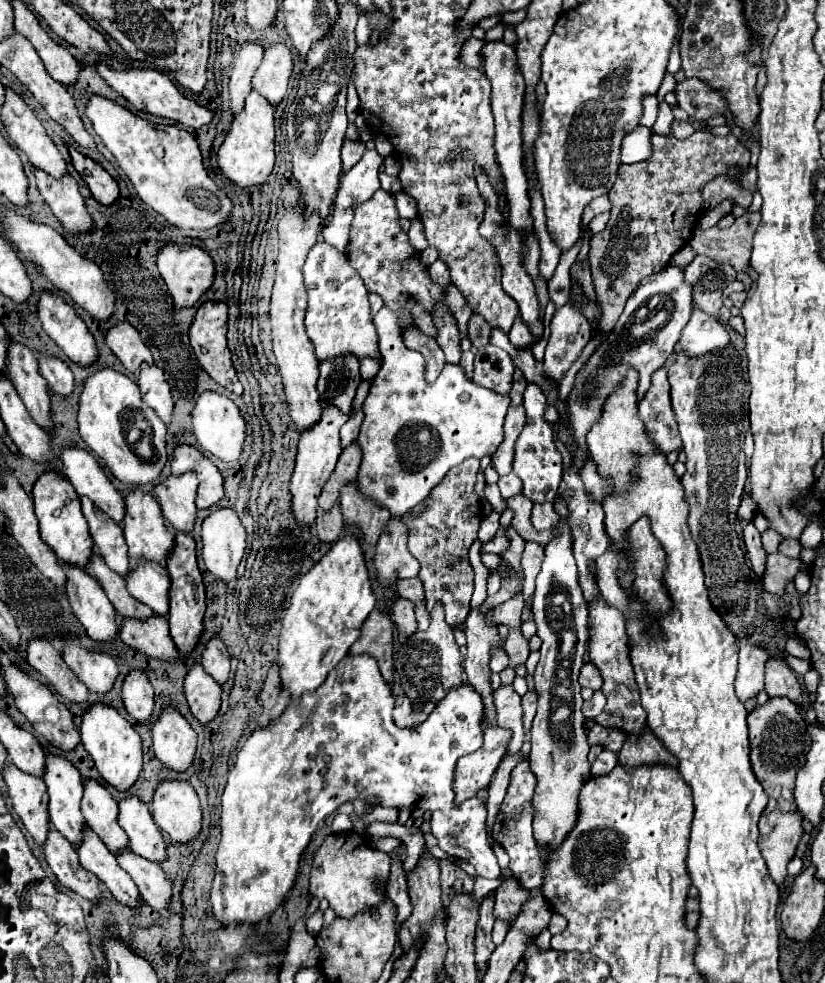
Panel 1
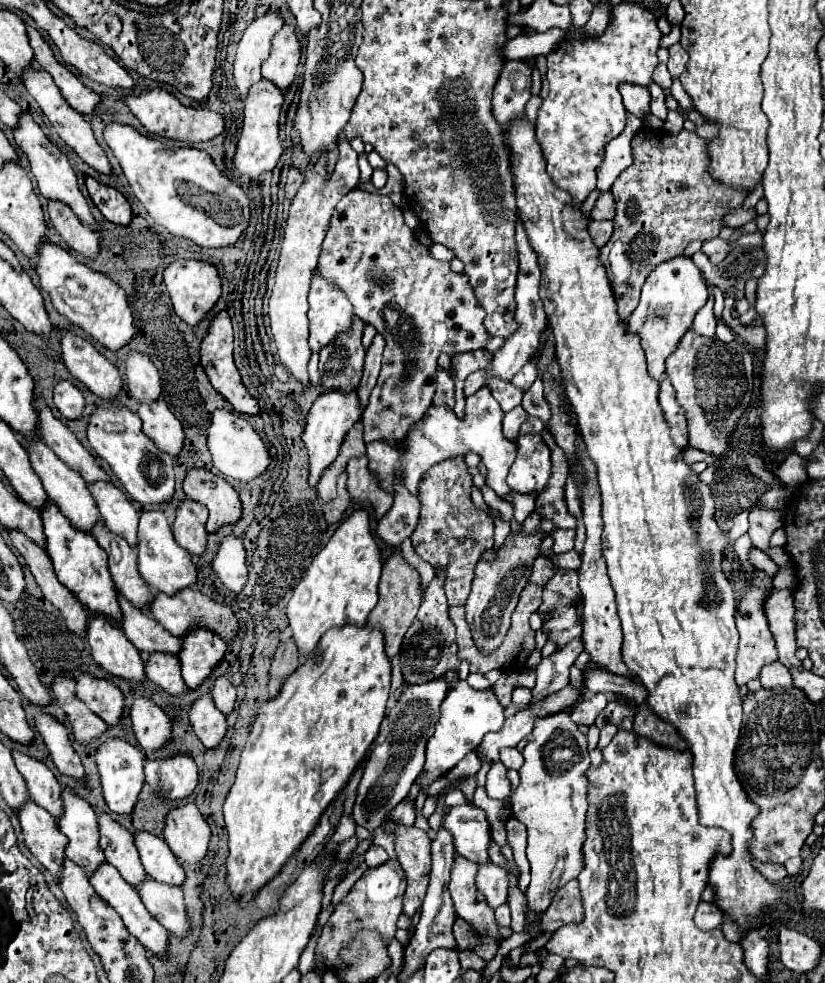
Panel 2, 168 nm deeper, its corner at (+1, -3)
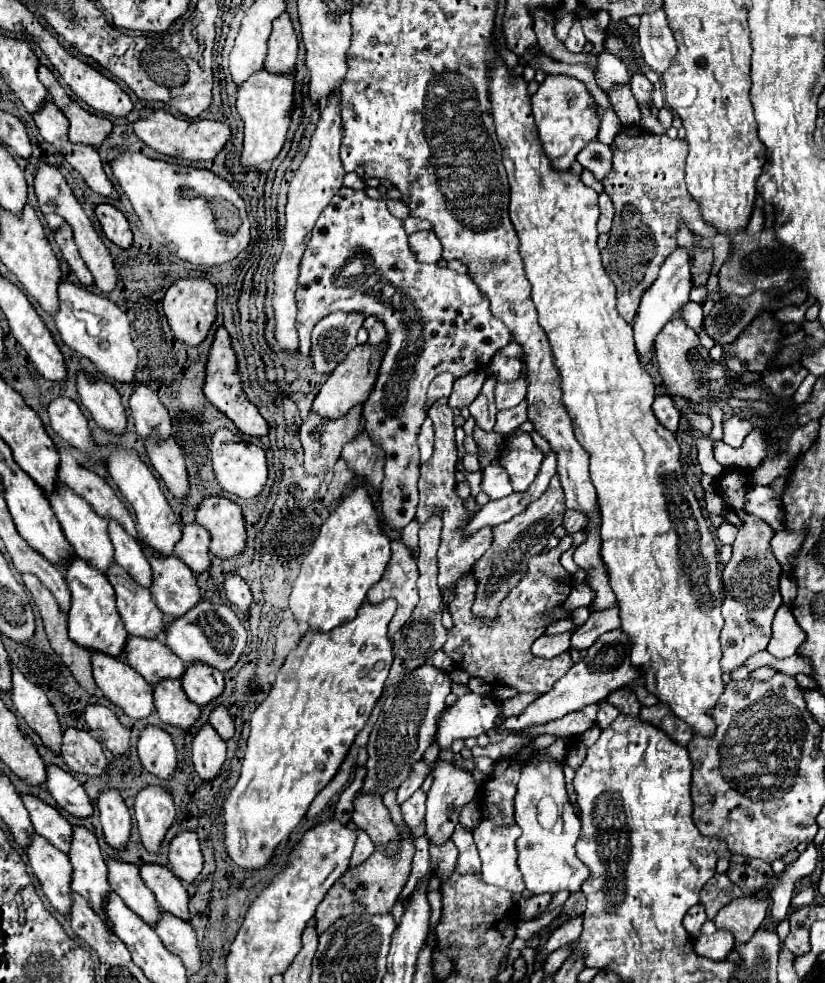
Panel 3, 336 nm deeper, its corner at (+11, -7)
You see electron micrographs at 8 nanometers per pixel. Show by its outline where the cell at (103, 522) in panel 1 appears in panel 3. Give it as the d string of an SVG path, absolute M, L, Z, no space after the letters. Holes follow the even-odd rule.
M112 563L106 577L116 591L118 613L124 621L124 627L130 635L136 637L158 637L166 625L162 611L152 601L152 595L146 587L140 587L124 567Z

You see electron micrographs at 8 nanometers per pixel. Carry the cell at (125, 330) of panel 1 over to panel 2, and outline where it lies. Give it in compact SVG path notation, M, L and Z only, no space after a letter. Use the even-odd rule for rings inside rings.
M132 351L128 355L126 385L128 385L130 395L134 399L138 399L140 403L154 403L162 397L160 375L158 375L154 363L138 351Z

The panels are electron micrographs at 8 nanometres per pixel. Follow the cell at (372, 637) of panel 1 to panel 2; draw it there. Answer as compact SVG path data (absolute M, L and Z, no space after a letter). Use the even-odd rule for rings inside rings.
M396 549L390 559L384 563L382 577L380 577L380 599L376 607L372 609L368 617L368 625L376 625L384 629L384 641L386 641L386 653L388 657L394 657L400 651L400 643L404 639L404 633L412 625L420 603L422 603L422 591L420 591L420 575L418 571L402 557L402 553Z

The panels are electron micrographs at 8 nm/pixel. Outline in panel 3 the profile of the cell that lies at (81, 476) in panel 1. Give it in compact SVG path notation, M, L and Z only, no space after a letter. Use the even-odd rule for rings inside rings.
M114 519L108 521L108 535L110 535L112 545L114 545L116 563L122 565L132 575L132 579L136 583L140 583L142 587L150 587L152 569L144 557L144 551L134 541L134 537L130 537L124 531L124 527L120 527L120 523L116 523Z

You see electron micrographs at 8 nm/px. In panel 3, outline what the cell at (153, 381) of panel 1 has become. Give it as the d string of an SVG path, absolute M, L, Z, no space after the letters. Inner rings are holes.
M144 439L144 447L152 467L160 473L166 487L178 497L186 499L188 495L188 475L184 467L184 457L174 439L164 439L162 443L154 443L152 439Z

